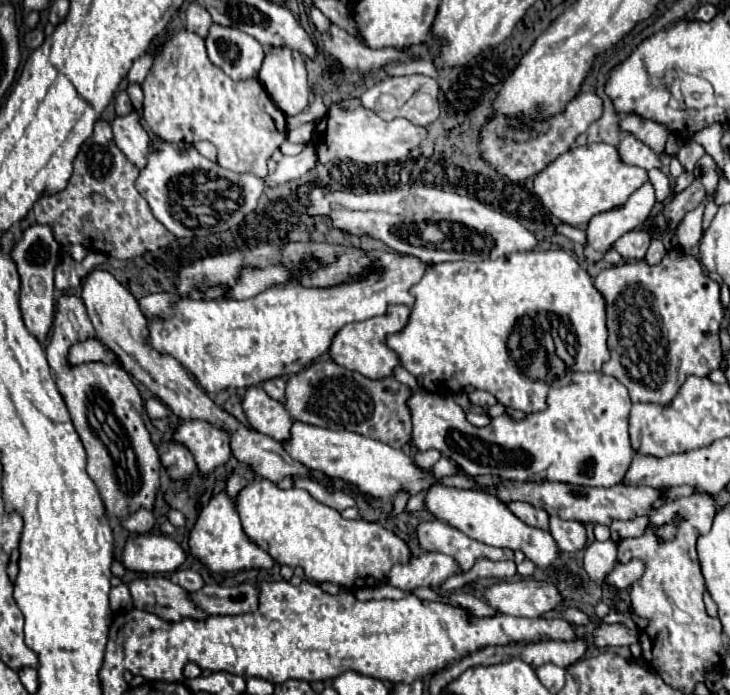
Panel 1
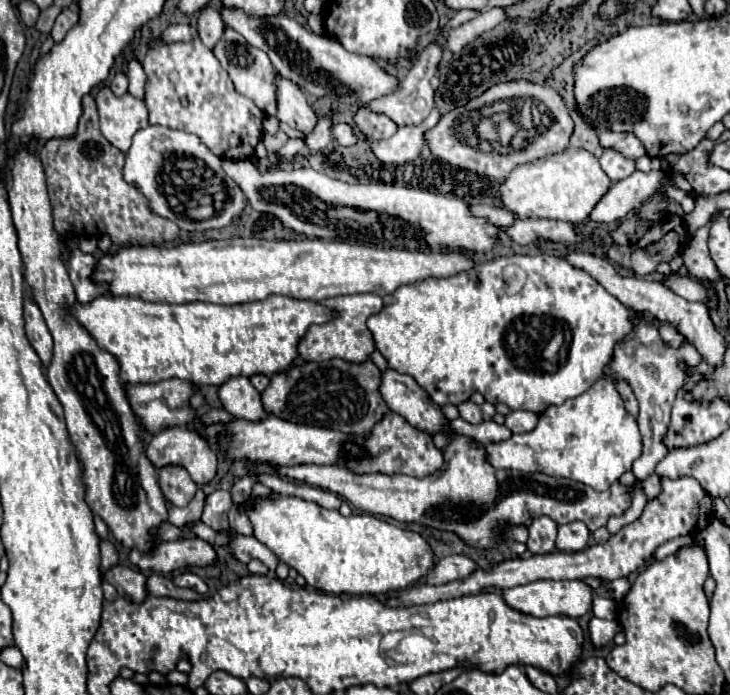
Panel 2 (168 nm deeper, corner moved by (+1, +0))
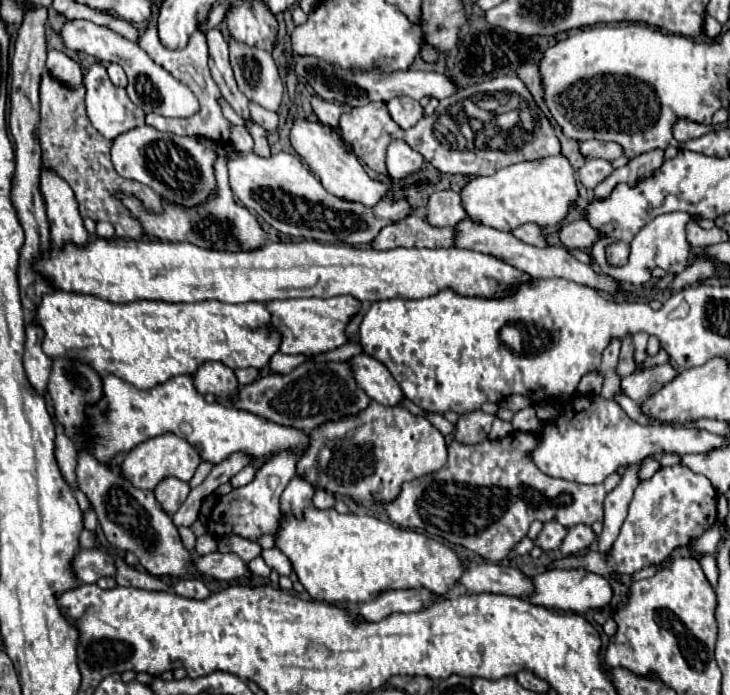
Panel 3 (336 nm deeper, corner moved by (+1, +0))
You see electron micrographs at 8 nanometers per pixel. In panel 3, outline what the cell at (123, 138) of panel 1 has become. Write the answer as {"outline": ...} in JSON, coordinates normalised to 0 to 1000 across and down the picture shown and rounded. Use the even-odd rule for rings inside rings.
{"outline":[[[129,92],[121,98],[121,106],[115,112],[115,124],[118,124],[118,155],[121,155],[121,170],[126,176],[126,181],[148,201],[159,201],[164,193],[186,184],[186,181],[197,181],[197,158],[192,158],[192,153],[186,153],[170,127],[162,127],[151,118],[145,98],[137,92]]]}

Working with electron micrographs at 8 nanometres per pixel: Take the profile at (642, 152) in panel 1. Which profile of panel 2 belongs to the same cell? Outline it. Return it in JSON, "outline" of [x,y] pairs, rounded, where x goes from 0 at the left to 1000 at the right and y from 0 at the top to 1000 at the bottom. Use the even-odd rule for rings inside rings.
{"outline":[[[827,216],[827,222],[822,224],[822,239],[838,262],[847,262],[849,256],[858,256],[871,245],[868,230],[860,230],[852,222],[844,222],[844,216]]]}

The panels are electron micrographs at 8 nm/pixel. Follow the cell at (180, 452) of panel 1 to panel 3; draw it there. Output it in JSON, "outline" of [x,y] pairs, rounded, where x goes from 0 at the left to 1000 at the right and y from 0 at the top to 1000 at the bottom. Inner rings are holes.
{"outline":[[[225,688],[214,702],[211,702],[214,719],[219,728],[236,742],[247,731],[247,725],[255,719],[260,711],[260,699],[255,694],[247,694],[247,688]]]}

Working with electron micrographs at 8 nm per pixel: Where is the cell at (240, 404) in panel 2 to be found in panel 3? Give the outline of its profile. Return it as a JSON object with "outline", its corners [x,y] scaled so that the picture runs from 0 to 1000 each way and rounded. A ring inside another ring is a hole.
{"outline":[[[301,521],[277,524],[263,544],[274,567],[293,567],[307,578],[321,578],[326,573],[326,544],[312,527]]]}

